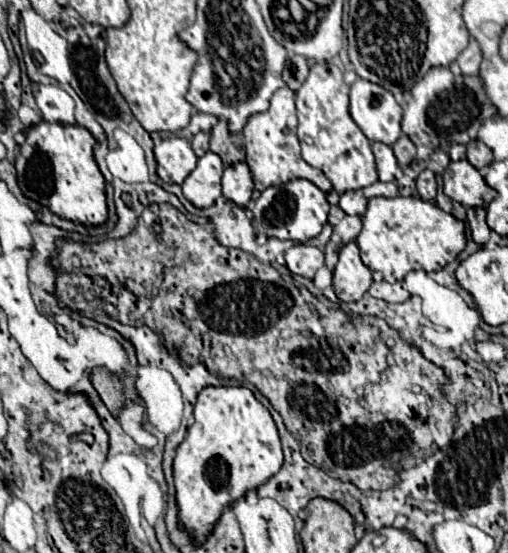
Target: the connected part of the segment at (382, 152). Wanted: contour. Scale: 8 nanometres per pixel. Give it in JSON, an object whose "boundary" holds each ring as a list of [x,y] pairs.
{"boundary":[[[373,142],[373,154],[375,154],[375,160],[377,160],[379,180],[381,182],[395,180],[395,172],[399,170],[399,166],[397,166],[397,158],[393,154],[393,148],[383,144],[383,142]]]}

